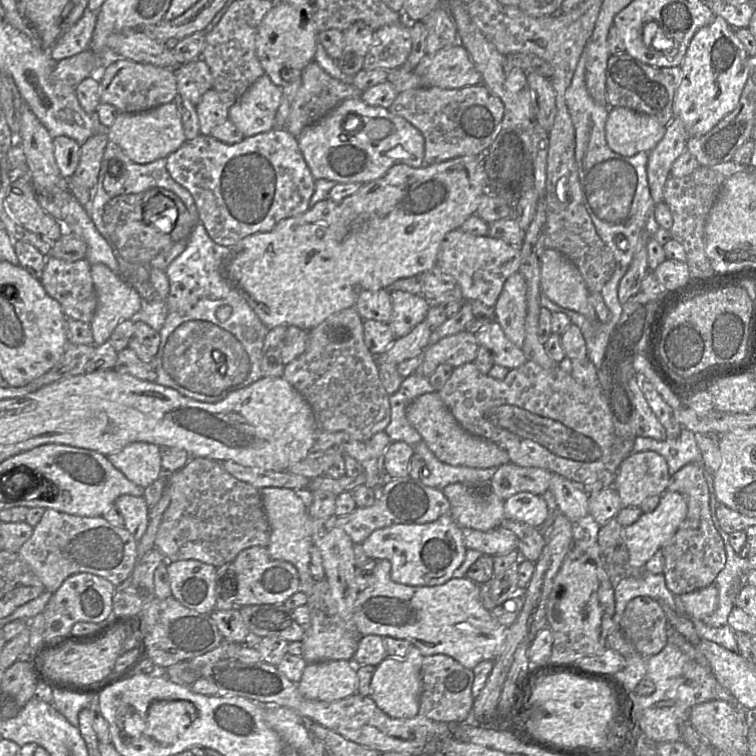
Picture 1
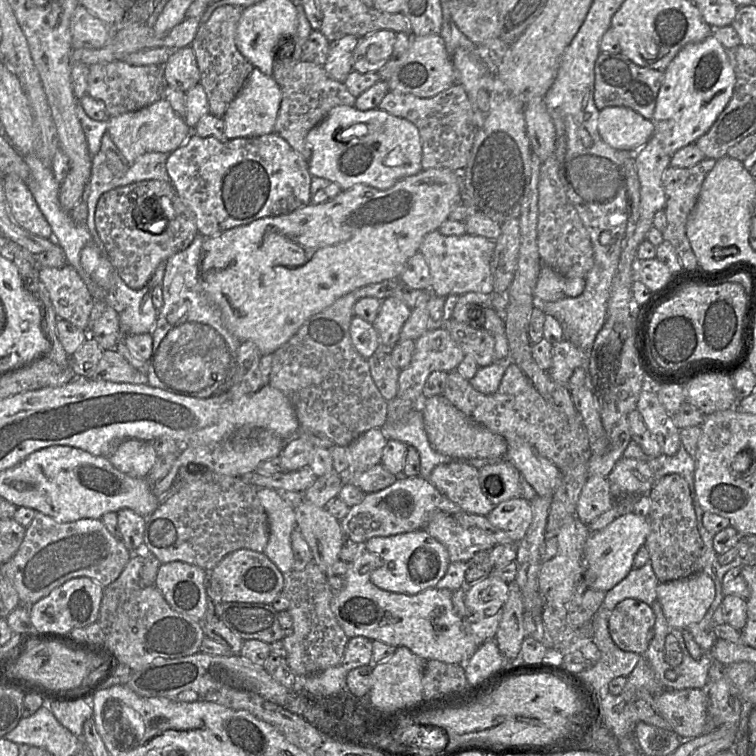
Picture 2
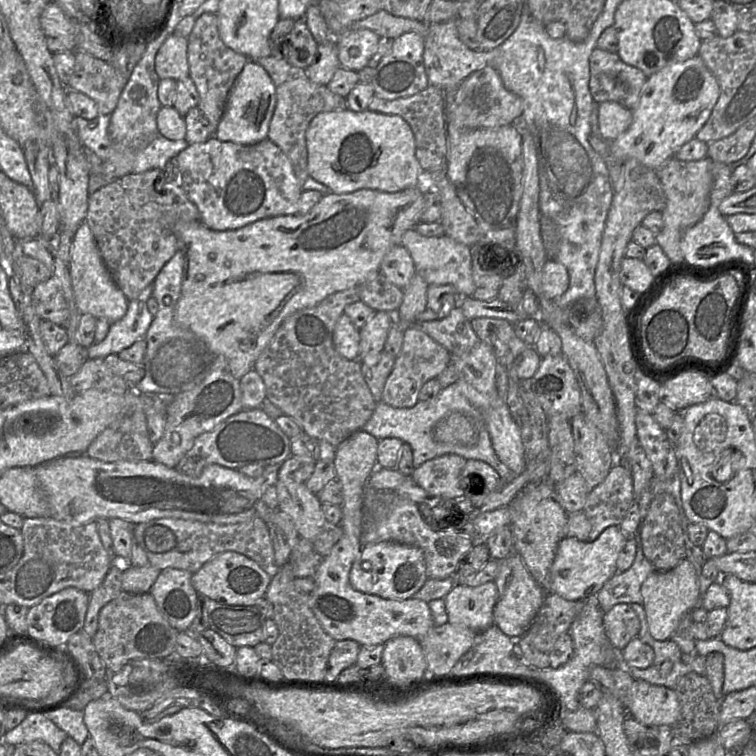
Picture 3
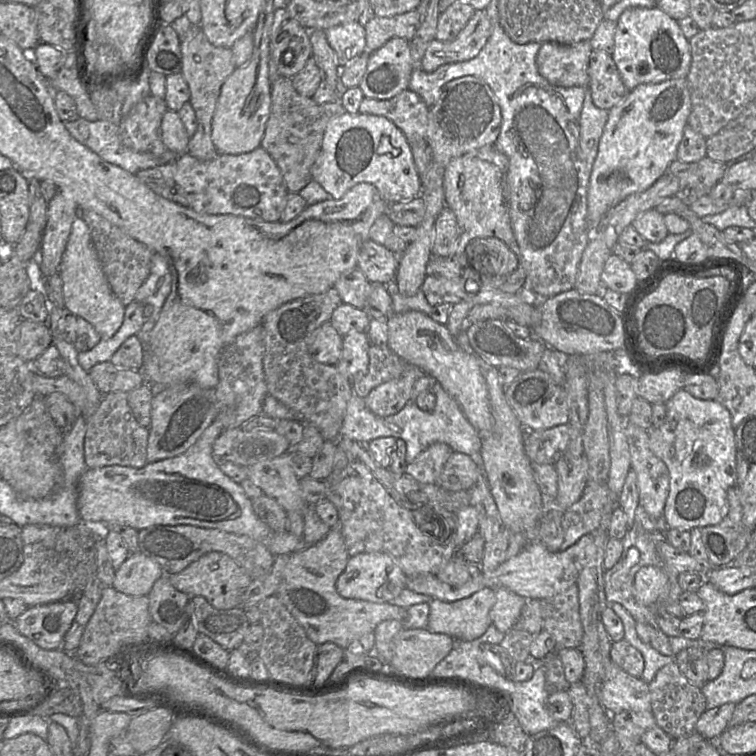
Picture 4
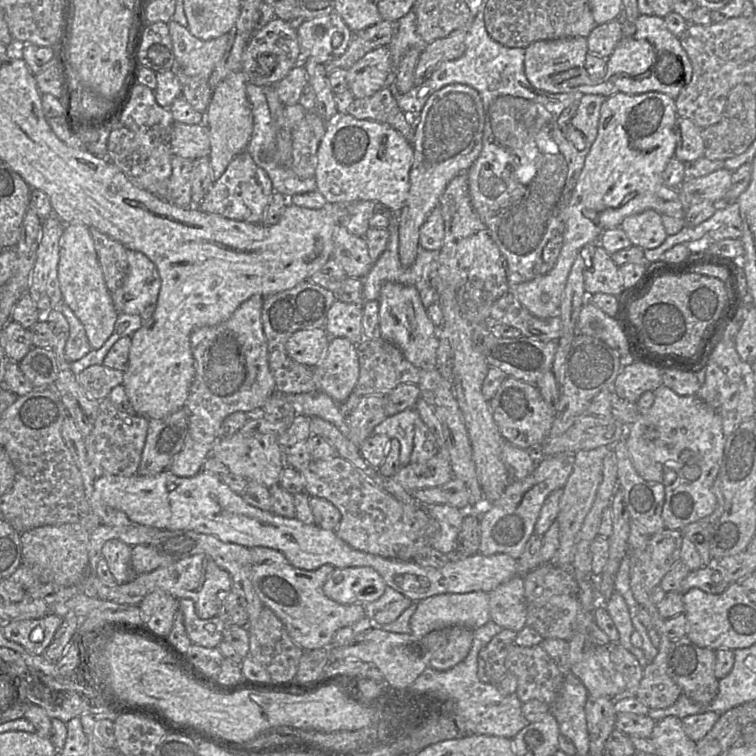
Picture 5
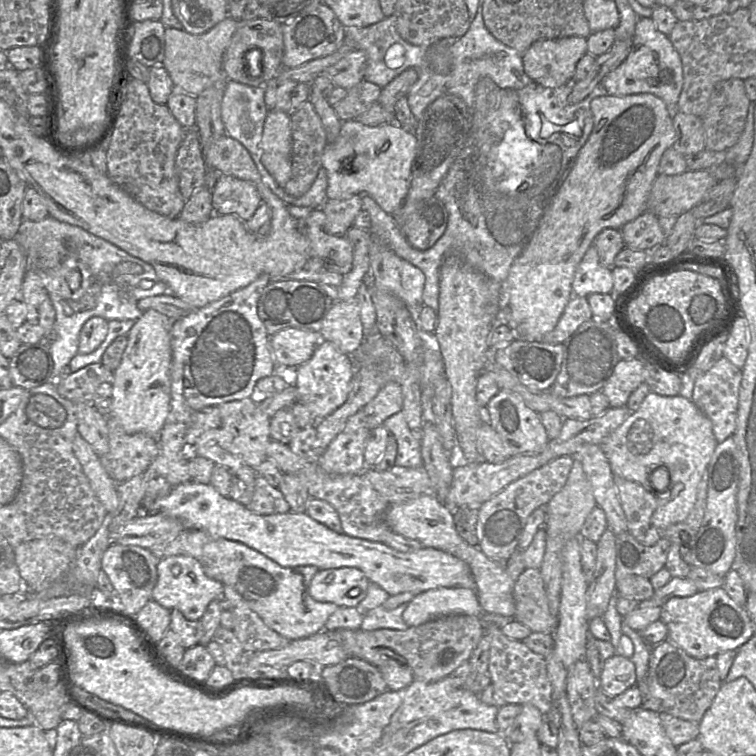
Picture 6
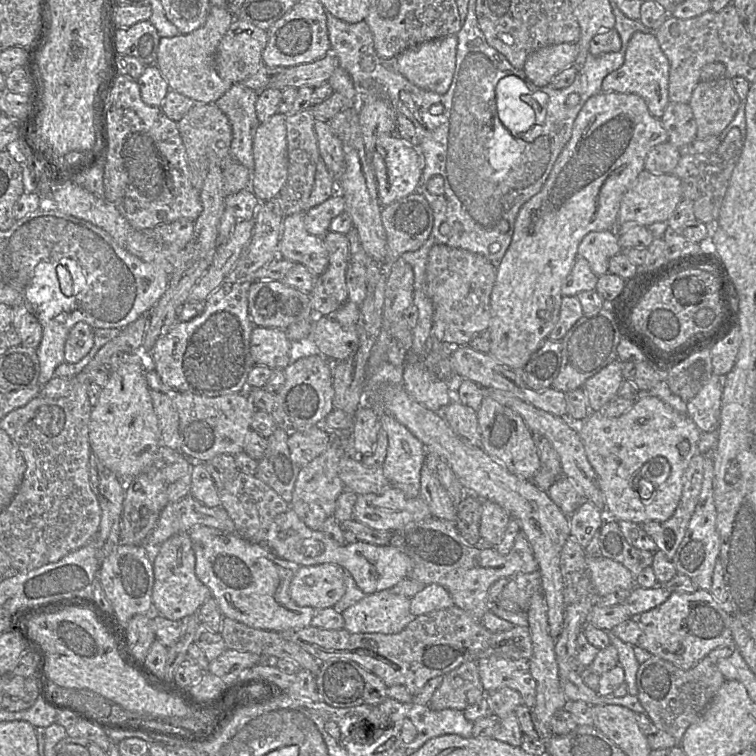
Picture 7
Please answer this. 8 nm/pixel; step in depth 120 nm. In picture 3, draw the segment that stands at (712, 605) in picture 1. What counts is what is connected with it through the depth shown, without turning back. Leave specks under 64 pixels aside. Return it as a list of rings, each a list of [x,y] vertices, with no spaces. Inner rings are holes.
[[[683,560],[671,570],[653,571],[643,582],[641,595],[650,635],[659,641],[669,639],[688,613],[700,606],[701,592],[696,567],[689,560]]]

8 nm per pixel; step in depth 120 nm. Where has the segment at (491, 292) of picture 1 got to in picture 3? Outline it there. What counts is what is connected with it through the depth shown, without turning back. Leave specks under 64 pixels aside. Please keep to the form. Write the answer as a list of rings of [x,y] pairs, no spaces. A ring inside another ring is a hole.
[[[414,229],[407,230],[402,236],[401,243],[410,253],[416,268],[428,285],[451,285],[460,297],[470,297],[476,291],[472,275],[472,257],[470,246],[458,243],[444,236],[425,237]]]

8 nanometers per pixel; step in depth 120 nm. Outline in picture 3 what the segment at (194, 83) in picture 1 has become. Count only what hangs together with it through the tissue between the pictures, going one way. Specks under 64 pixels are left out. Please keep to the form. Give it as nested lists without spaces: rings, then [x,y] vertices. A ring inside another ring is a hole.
[[[171,33],[155,56],[155,71],[160,79],[175,81],[189,77],[187,38]]]

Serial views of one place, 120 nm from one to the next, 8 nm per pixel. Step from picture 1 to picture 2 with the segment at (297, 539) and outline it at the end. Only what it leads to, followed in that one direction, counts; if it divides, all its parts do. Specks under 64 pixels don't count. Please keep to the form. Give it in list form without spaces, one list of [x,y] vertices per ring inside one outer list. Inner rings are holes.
[[[259,488],[258,497],[269,525],[269,540],[264,553],[283,574],[291,572],[294,555],[290,536],[297,526],[295,509],[274,489]]]

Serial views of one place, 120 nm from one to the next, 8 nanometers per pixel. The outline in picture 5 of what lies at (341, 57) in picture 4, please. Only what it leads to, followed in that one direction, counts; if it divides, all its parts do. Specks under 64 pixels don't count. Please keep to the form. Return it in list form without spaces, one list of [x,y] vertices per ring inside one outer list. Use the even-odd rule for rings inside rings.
[[[336,12],[303,20],[294,26],[299,41],[300,62],[326,62],[341,56],[354,34]]]

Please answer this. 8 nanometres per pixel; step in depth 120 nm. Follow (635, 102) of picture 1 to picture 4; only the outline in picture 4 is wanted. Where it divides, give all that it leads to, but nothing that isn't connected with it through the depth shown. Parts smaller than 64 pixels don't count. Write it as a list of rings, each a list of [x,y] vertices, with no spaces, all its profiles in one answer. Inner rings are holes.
[[[592,49],[588,76],[588,90],[594,104],[600,109],[608,111],[623,101],[630,92],[623,84],[612,56],[604,51]]]

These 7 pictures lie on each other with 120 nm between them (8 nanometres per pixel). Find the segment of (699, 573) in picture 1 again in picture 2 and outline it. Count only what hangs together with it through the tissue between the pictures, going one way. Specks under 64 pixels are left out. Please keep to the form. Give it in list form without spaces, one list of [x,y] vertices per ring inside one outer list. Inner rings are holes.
[[[678,474],[667,475],[656,481],[648,496],[651,501],[647,515],[650,532],[644,546],[659,582],[686,578],[703,571],[706,566],[705,546],[699,534],[695,499],[688,482]]]

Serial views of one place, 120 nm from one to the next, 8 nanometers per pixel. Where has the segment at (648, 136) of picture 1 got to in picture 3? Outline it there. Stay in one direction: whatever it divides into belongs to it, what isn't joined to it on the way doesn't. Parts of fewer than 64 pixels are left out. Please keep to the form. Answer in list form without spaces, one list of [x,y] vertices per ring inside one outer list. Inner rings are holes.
[[[617,102],[600,103],[596,112],[599,135],[607,142],[621,136],[632,122],[631,111]]]

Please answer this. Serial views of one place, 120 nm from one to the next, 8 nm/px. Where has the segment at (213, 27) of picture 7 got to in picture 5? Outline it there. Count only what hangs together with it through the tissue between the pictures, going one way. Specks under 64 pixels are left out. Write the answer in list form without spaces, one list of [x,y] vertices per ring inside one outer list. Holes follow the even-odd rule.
[[[169,21],[168,28],[175,67],[188,76],[208,78],[224,56],[230,38],[229,33],[214,39],[202,40],[175,21]]]

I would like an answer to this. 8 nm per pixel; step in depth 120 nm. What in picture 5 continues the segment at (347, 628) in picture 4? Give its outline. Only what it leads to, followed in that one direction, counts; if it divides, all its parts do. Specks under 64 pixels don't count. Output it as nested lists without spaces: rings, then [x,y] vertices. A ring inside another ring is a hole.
[[[249,548],[252,558],[251,581],[263,606],[281,620],[291,639],[305,650],[329,648],[336,632],[367,617],[364,604],[340,604],[328,598],[323,586],[335,567],[324,564],[315,570],[292,566],[283,553],[267,548]]]

